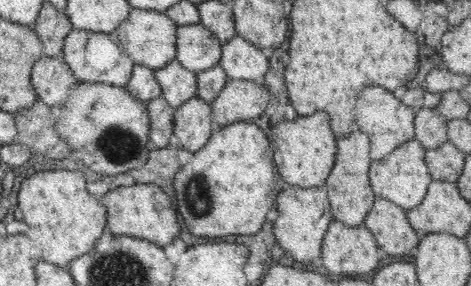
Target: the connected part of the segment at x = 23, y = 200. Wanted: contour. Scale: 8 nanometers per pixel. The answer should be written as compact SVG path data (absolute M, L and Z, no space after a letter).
M80 169L37 172L20 182L18 208L30 227L32 241L40 245L46 262L68 268L72 259L95 249L98 239L107 230L106 207L88 193L86 184L86 177Z

